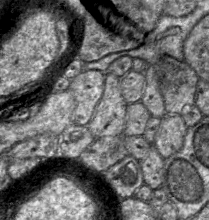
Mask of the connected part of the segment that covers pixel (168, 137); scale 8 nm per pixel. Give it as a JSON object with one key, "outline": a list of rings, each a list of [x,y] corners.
{"outline":[[[165,115],[152,146],[166,159],[182,148],[187,129],[181,115]]]}

